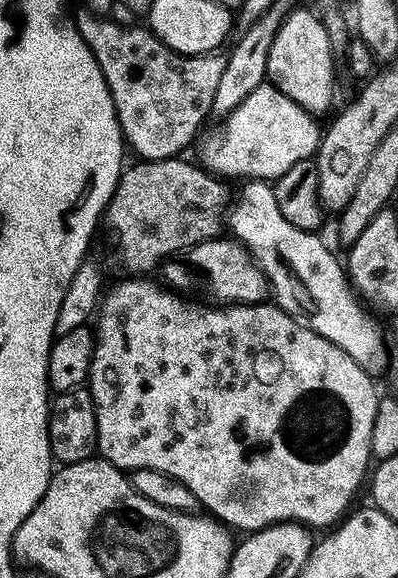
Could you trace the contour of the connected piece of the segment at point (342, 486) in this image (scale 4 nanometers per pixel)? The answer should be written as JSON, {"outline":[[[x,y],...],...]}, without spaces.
{"outline":[[[126,279],[109,291],[110,288],[101,296],[100,306],[96,311],[98,327],[94,331],[94,352],[88,376],[88,390],[96,413],[96,451],[101,458],[126,473],[136,469],[156,469],[180,481],[203,508],[207,507],[205,510],[213,518],[235,532],[253,533],[271,527],[274,523],[293,522],[310,529],[330,529],[351,510],[350,502],[353,501],[362,478],[363,483],[367,478],[368,468],[372,463],[372,420],[376,417],[380,392],[374,388],[375,380],[369,372],[348,353],[344,353],[343,349],[318,336],[305,322],[299,321],[270,301],[201,307],[198,303],[185,303],[181,294],[167,289],[161,282],[153,283],[150,279]]]}

